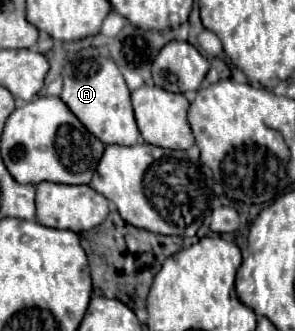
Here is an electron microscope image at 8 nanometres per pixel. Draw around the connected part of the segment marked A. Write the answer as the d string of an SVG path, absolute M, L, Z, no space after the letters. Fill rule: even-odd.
M83 47L63 69L63 103L71 113L105 145L135 145L139 141L139 129L133 117L129 89L113 59L105 57L97 47Z

